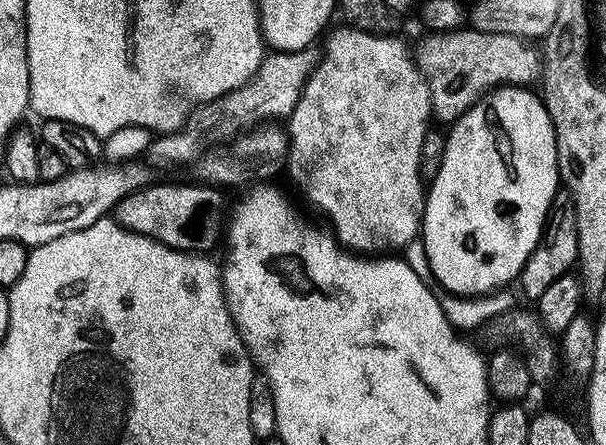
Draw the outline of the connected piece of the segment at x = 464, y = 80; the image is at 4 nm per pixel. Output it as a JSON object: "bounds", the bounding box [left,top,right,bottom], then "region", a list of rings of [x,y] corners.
{"bounds":[415,26,542,126],"region":[[[465,26],[451,32],[435,32],[426,35],[426,40],[415,48],[417,68],[429,87],[431,98],[431,113],[434,121],[442,120],[445,126],[452,125],[468,108],[489,95],[495,88],[506,86],[533,86],[541,78],[542,53],[532,48],[528,39],[511,34],[487,34],[475,32],[472,27]]]}

